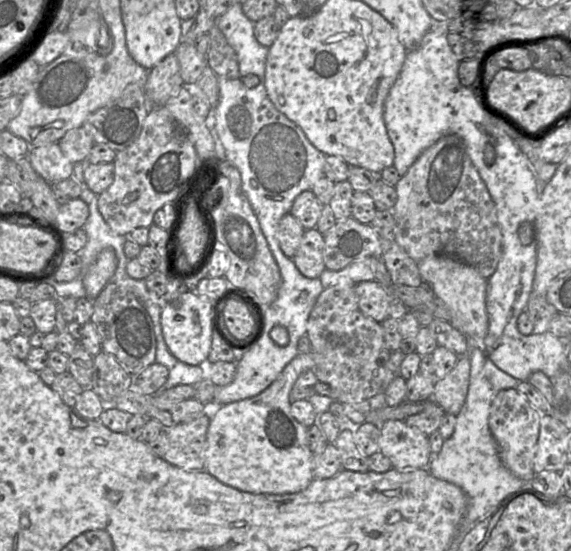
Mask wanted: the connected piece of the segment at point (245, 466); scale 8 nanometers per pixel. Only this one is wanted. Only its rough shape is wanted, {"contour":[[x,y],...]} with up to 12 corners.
{"contour":[[300,353],[255,397],[216,406],[204,470],[252,494],[313,481],[290,392]]}

